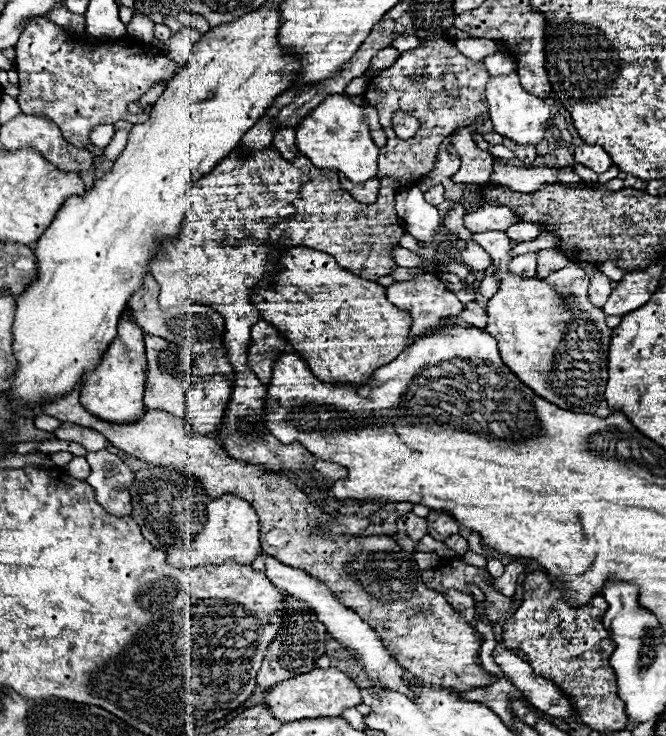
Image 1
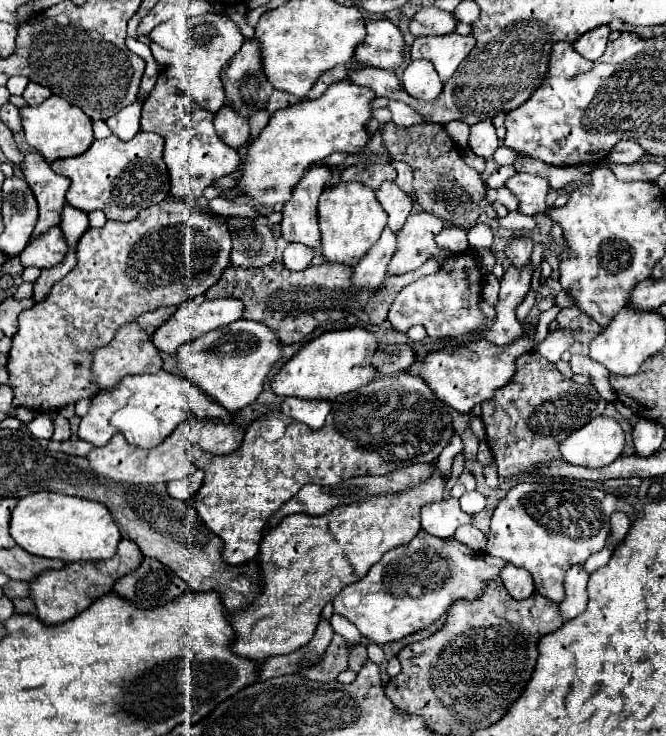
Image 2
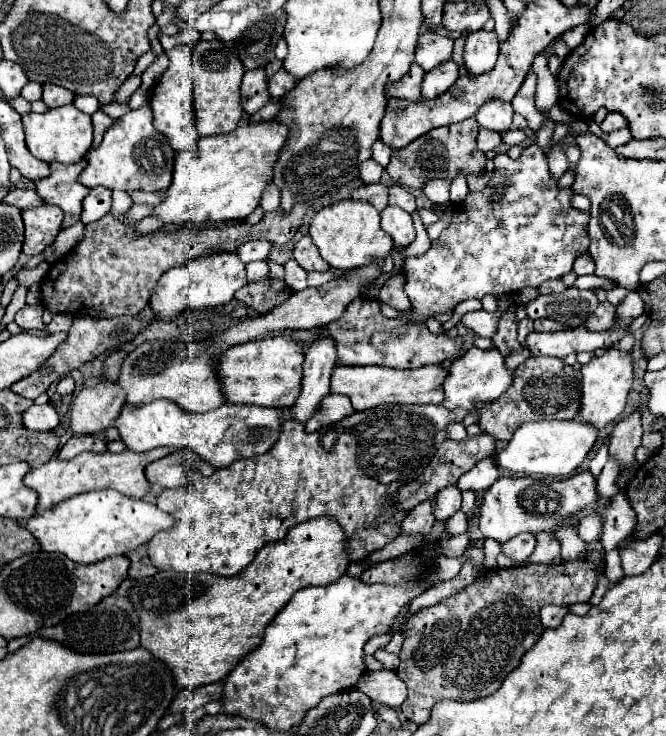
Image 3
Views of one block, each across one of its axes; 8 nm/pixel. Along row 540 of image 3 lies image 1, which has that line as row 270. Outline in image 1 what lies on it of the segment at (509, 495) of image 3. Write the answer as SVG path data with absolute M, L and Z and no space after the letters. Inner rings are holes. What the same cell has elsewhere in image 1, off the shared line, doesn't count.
M488 231L473 233L471 239L478 242L490 256L492 264L498 264L500 270L496 274L502 276L504 282L500 282L498 294L494 294L486 306L488 314L488 326L486 332L498 342L500 356L504 364L522 380L534 394L540 398L578 414L594 414L604 400L606 390L606 360L608 360L608 342L612 336L612 330L606 326L604 318L606 314L602 308L594 308L588 300L588 276L578 264L570 264L552 276L538 280L538 278L518 278L514 274L506 272L508 260L510 260L510 238L501 231Z

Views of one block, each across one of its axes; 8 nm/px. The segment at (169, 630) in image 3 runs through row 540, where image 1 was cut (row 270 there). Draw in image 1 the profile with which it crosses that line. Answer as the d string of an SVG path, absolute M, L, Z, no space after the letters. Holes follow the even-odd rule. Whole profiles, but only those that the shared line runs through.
M304 246L282 250L278 256L278 272L272 276L272 280L258 282L252 288L250 300L258 308L262 320L286 336L290 346L308 362L310 370L322 382L366 384L376 368L392 362L406 348L406 338L412 324L410 314L388 302L384 286L358 278L340 268L332 256Z

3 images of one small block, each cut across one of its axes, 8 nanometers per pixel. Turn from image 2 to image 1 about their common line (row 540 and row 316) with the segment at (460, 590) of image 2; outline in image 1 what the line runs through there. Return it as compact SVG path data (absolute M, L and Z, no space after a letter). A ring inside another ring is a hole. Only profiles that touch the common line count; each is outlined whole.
M422 274L420 278L412 278L406 282L394 282L392 286L386 288L386 296L392 304L396 304L400 310L406 310L412 316L412 326L410 326L410 336L408 344L418 340L420 336L426 336L428 332L434 332L430 328L440 328L444 324L458 324L470 328L472 324L458 320L462 312L462 302L456 298L454 292L444 288L444 282L436 274Z

